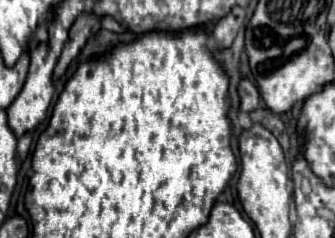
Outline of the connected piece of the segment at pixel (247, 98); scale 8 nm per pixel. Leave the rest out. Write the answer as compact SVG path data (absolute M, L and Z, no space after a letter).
M249 80L239 82L239 112L251 112L259 106L259 90Z

